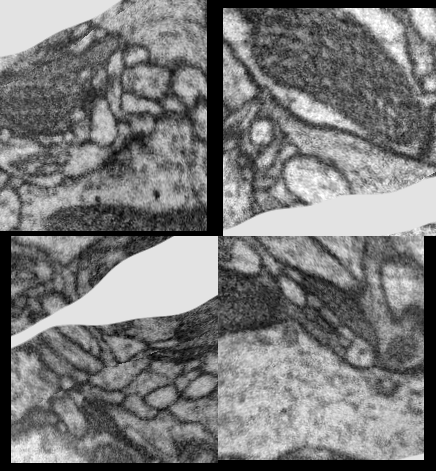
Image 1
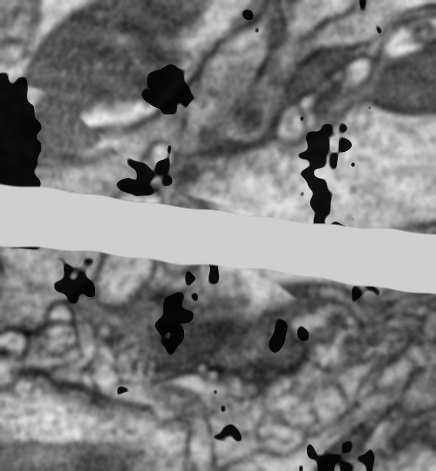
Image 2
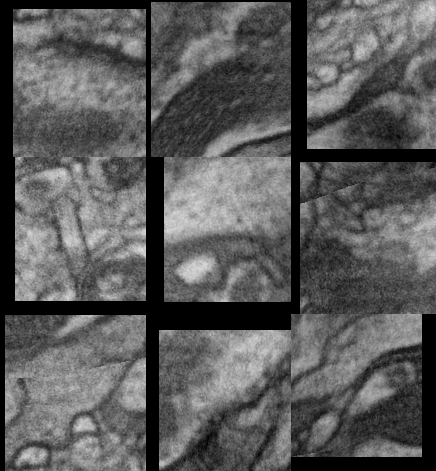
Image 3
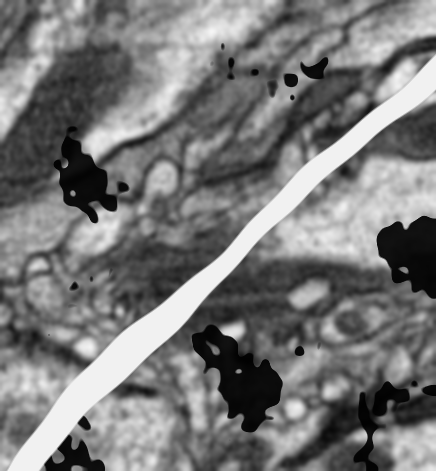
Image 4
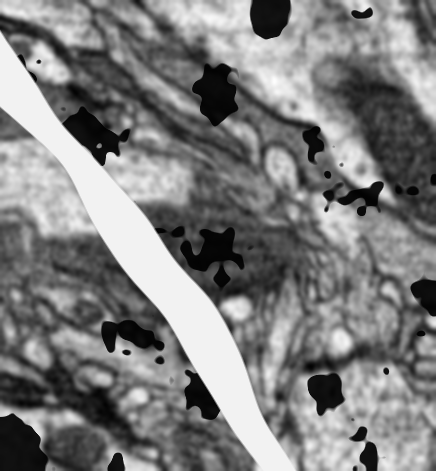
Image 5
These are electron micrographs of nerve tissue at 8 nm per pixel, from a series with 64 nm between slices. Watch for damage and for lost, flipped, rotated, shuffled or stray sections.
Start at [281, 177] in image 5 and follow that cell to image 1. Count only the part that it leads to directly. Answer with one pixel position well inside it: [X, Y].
[260, 133]

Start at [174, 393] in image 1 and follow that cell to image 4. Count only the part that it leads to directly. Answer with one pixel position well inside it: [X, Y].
[295, 408]

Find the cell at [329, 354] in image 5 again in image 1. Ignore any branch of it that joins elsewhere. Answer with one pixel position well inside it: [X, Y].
[102, 125]

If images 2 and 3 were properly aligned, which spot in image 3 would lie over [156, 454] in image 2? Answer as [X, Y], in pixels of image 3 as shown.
[29, 253]

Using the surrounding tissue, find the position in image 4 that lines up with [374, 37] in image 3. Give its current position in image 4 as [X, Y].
[343, 376]

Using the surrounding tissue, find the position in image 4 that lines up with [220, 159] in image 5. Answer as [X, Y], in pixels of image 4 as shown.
[228, 189]

